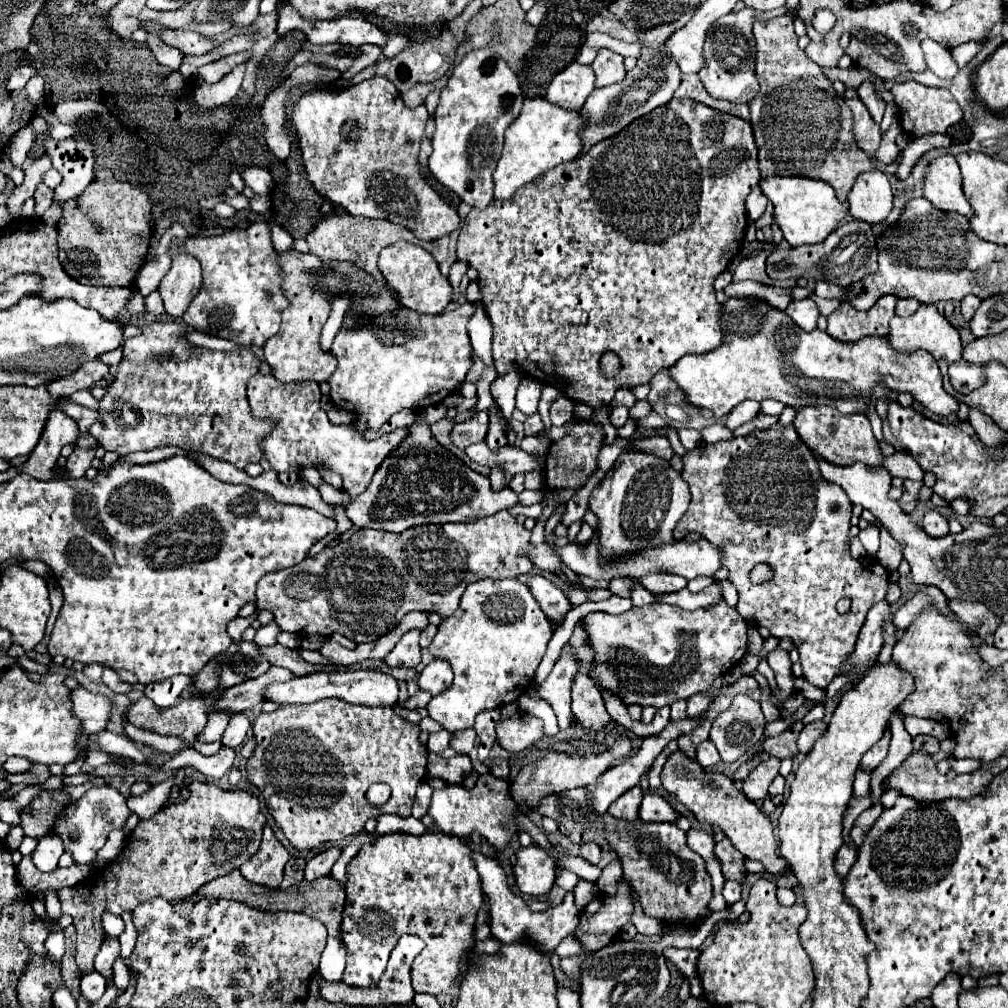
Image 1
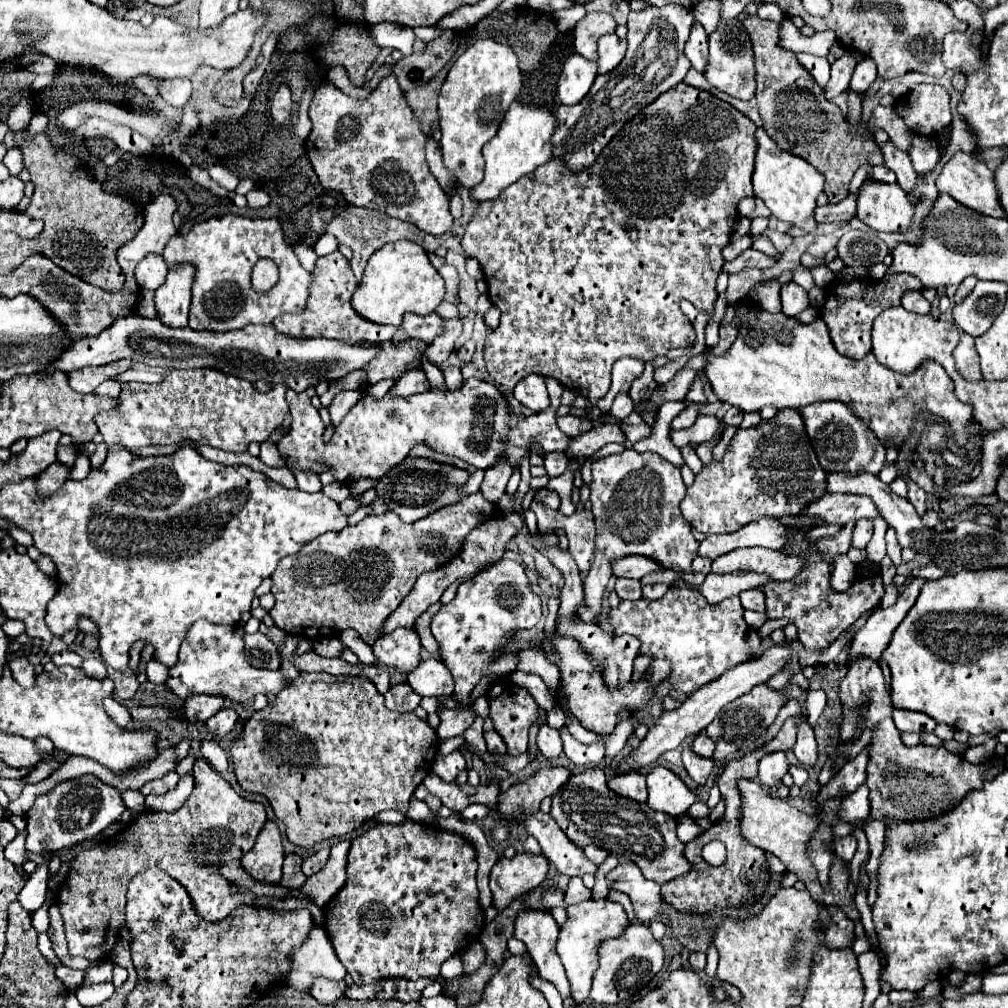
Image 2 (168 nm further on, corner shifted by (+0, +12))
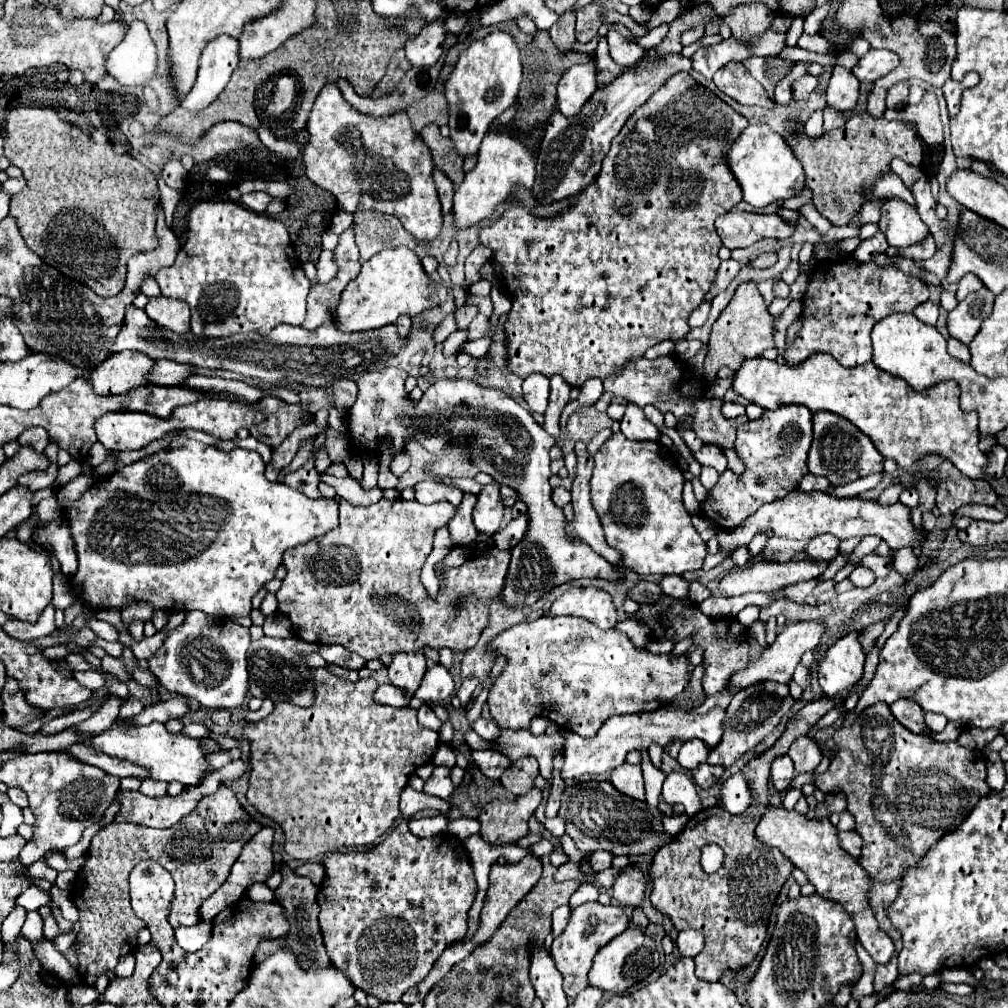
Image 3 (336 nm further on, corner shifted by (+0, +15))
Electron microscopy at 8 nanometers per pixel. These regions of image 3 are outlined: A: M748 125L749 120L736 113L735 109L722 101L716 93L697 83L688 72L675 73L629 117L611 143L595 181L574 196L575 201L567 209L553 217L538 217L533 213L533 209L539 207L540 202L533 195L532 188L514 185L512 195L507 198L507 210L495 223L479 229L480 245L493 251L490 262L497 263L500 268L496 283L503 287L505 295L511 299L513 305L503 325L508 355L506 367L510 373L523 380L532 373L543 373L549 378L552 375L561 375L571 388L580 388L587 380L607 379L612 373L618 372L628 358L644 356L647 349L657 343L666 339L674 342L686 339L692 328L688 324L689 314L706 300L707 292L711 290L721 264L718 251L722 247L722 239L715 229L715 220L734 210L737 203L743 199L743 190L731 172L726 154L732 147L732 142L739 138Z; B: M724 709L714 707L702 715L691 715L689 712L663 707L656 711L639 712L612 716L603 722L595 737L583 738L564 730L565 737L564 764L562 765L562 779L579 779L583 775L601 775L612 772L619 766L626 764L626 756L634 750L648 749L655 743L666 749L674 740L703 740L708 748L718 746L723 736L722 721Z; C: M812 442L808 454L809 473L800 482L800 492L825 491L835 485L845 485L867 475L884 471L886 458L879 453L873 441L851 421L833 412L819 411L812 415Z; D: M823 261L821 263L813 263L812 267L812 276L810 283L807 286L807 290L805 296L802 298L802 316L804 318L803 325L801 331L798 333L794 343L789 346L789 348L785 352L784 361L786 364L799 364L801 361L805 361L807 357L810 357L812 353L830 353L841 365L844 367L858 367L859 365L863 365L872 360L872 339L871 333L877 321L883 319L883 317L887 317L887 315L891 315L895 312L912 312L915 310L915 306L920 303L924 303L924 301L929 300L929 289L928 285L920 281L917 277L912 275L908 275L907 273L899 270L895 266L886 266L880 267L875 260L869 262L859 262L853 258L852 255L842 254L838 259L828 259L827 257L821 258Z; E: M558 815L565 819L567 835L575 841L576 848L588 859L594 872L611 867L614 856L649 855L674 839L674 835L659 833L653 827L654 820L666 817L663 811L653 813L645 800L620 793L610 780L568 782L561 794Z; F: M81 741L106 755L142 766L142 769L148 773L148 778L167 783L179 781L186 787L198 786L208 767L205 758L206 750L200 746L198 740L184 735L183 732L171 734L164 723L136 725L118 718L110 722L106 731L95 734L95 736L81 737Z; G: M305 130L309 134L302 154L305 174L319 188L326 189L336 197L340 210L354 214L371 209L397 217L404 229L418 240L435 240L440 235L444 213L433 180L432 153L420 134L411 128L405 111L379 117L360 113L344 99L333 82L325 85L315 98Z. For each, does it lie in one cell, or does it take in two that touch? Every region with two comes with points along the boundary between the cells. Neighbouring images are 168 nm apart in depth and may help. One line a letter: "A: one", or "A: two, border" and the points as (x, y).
A: one
B: one
C: two, border (809, 473), (824, 476), (834, 485)
D: one
E: two, border (613, 856), (607, 850), (600, 849), (595, 850), (587, 858)
F: one
G: one

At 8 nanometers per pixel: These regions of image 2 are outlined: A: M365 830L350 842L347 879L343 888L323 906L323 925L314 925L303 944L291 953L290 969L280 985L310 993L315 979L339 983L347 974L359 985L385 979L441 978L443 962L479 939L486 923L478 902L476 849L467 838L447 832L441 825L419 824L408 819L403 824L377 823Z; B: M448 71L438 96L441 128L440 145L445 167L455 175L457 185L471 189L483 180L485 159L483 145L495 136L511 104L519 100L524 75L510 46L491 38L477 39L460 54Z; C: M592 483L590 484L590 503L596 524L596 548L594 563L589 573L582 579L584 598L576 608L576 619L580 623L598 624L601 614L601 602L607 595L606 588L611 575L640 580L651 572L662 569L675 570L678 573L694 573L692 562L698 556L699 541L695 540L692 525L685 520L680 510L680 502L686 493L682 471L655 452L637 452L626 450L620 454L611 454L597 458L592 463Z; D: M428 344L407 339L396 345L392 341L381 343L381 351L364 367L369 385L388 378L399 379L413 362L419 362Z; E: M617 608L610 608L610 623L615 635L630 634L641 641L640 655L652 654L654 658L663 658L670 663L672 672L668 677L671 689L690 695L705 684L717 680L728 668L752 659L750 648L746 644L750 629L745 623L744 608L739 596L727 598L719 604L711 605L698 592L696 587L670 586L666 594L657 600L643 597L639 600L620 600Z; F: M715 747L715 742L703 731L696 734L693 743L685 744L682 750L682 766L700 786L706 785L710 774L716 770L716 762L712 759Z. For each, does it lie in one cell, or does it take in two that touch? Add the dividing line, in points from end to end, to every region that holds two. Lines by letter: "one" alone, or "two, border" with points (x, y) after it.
A: two, border (322, 925), (321, 927), (335, 954), (348, 973)
B: one
C: two, border (662, 568), (645, 555), (629, 554), (620, 556), (611, 563), (612, 574)
D: one
E: one
F: two, border (689, 744), (697, 755), (711, 759)

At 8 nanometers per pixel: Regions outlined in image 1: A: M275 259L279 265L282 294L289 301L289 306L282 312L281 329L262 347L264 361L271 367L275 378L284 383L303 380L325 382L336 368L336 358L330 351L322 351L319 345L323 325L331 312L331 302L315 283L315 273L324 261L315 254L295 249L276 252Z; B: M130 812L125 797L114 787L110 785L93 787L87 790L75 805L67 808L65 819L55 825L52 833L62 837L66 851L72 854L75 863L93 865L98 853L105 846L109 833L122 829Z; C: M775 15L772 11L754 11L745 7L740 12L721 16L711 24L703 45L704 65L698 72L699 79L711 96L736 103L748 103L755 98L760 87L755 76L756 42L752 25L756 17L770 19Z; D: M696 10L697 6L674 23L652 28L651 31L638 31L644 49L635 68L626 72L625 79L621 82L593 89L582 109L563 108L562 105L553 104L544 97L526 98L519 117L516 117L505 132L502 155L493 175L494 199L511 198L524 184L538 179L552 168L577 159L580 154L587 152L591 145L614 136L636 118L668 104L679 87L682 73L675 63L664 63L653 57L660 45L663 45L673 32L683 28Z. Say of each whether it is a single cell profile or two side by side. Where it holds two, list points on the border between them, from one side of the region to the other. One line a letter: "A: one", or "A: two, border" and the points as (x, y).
A: one
B: one
C: one
D: two, border (579, 111), (588, 118), (588, 125), (581, 132), (581, 138), (584, 141), (582, 152)

